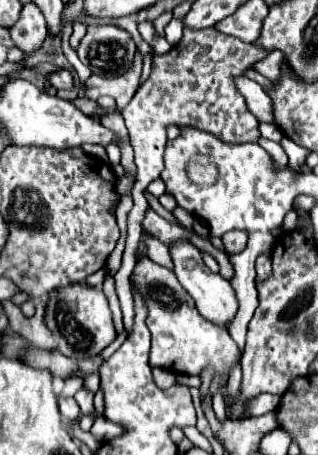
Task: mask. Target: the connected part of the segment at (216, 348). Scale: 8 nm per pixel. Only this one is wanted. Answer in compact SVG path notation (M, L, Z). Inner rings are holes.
M137 256L135 258L135 268L129 278L131 288L141 294L145 306L147 306L147 328L151 332L151 354L149 354L149 364L151 366L161 366L169 372L179 372L179 374L195 374L205 366L211 366L217 374L213 380L213 394L221 386L221 376L223 372L229 372L231 364L239 356L239 348L229 336L229 332L223 326L217 326L203 318L193 302L193 298L179 286L173 270L151 262L149 256Z

